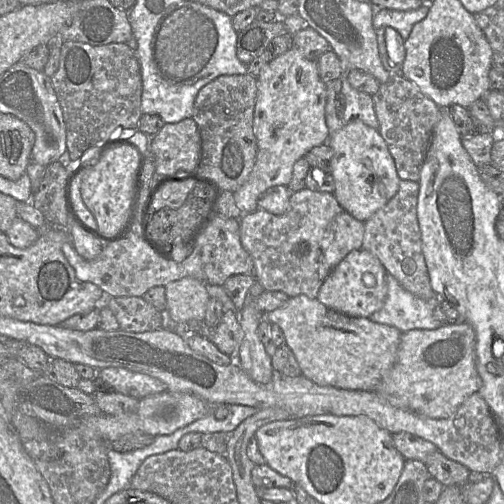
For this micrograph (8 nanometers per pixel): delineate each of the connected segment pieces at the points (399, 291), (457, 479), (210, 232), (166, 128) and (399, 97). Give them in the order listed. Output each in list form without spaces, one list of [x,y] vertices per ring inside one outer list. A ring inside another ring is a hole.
[[[386,273],[387,296],[381,309],[373,313],[370,318],[373,322],[394,326],[401,332],[407,332],[414,329],[434,330],[442,326],[441,322],[433,316],[433,310],[441,304],[441,298],[435,296],[431,299],[419,298],[409,291],[405,290],[397,279],[390,273]]]
[[[439,450],[428,455],[425,459],[425,465],[430,477],[439,481],[444,487],[464,485],[470,481],[470,470],[447,458]]]
[[[216,214],[210,219],[196,241],[207,284],[223,286],[227,279],[237,274],[253,274],[253,260],[240,240],[239,219]]]
[[[186,118],[176,123],[165,123],[156,135],[150,137],[149,153],[153,157],[158,176],[196,172],[201,159],[201,137],[193,118]]]
[[[390,73],[389,79],[380,84],[379,90],[372,96],[379,132],[386,142],[388,149],[394,158],[396,170],[401,180],[419,181],[420,172],[431,144],[435,125],[441,118],[440,108],[429,97],[425,96],[420,89],[402,74]]]

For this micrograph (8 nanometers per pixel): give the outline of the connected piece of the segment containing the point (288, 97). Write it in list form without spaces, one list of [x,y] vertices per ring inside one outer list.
[[[293,46],[266,64],[257,77],[257,97],[253,130],[257,155],[245,183],[234,192],[242,214],[258,209],[260,196],[270,187],[287,186],[292,179],[294,163],[313,147],[326,143],[329,129],[325,119],[327,85],[319,76],[317,61],[307,59]]]

